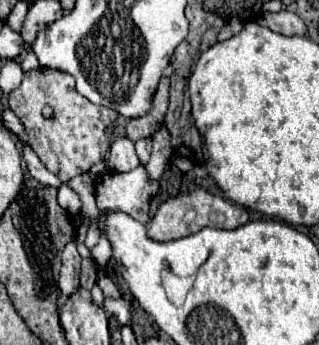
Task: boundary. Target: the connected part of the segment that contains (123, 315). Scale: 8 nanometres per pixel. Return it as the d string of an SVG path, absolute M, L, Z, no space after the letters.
M108 297L104 301L106 315L118 323L116 329L120 329L120 327L124 327L126 323L130 322L130 306L130 302L124 300L122 297L117 299Z

